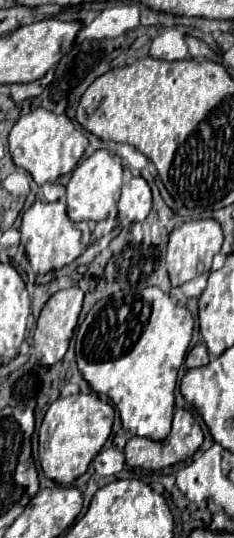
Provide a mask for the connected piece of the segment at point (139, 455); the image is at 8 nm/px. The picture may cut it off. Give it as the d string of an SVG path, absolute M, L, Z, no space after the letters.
M178 409L175 412L175 418L173 418L171 434L163 442L153 442L149 438L133 436L125 446L125 462L128 466L133 466L133 468L139 466L139 468L145 468L145 470L161 470L161 468L167 468L167 466L173 466L177 462L183 462L183 460L191 458L199 450L201 444L203 444L201 426L197 424L197 420L193 418L191 412Z

